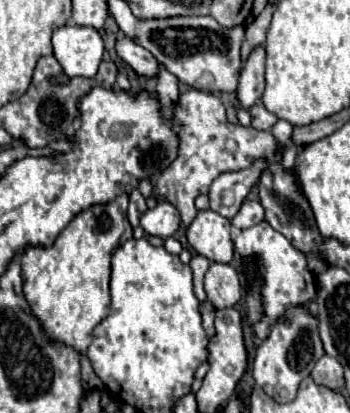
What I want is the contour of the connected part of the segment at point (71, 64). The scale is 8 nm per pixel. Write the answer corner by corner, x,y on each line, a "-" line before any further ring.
65,24
53,32
53,54
69,78
93,78
103,58
103,40
95,28

